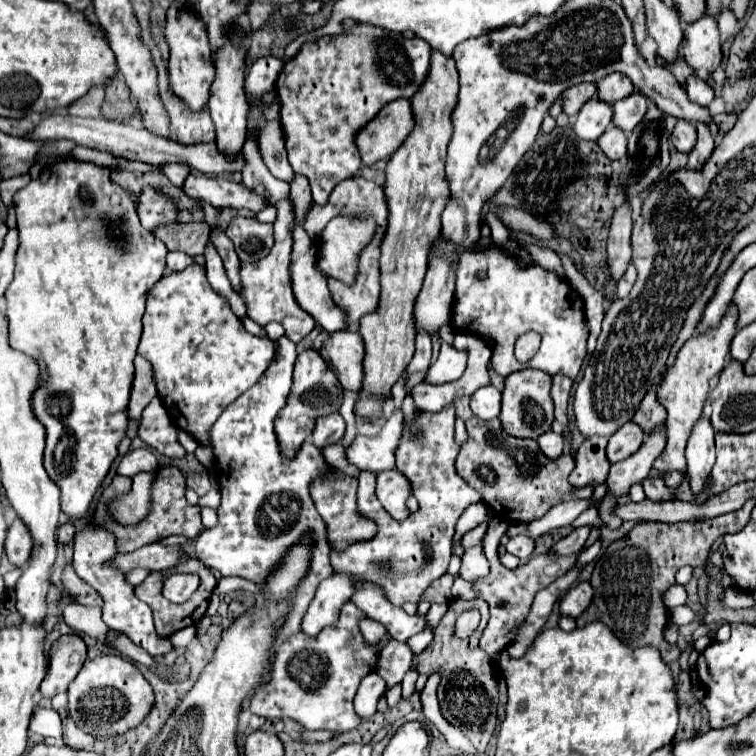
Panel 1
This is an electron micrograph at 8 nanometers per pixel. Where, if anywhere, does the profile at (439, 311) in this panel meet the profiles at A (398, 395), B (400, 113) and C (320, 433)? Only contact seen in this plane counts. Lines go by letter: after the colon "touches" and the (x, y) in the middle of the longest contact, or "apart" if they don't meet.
A: apart
B: apart
C: apart

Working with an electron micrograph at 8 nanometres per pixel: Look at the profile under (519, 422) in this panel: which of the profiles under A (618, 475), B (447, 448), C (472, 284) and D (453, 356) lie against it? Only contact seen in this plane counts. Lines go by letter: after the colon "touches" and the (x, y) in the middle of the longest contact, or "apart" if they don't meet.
A: apart
B: apart
C: touches (532, 368)
D: apart

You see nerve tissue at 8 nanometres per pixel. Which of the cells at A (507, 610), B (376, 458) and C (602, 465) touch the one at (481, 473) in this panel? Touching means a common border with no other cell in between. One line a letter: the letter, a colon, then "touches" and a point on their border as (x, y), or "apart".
A: touches (500, 518)
B: apart
C: touches (570, 473)

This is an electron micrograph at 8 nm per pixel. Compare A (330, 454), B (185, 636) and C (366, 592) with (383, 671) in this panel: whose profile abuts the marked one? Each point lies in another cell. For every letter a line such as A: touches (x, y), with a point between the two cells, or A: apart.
A: apart
B: apart
C: touches (398, 640)

